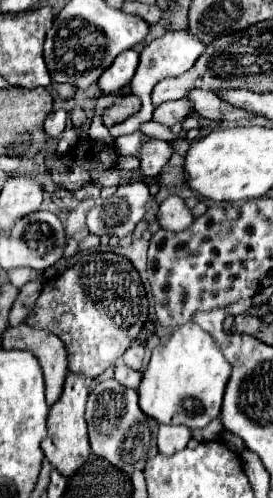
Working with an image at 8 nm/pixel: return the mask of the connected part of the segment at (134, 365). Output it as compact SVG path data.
M132 344L126 352L124 352L124 362L132 368L132 370L140 370L142 366L142 358L144 358L144 346L142 344Z

